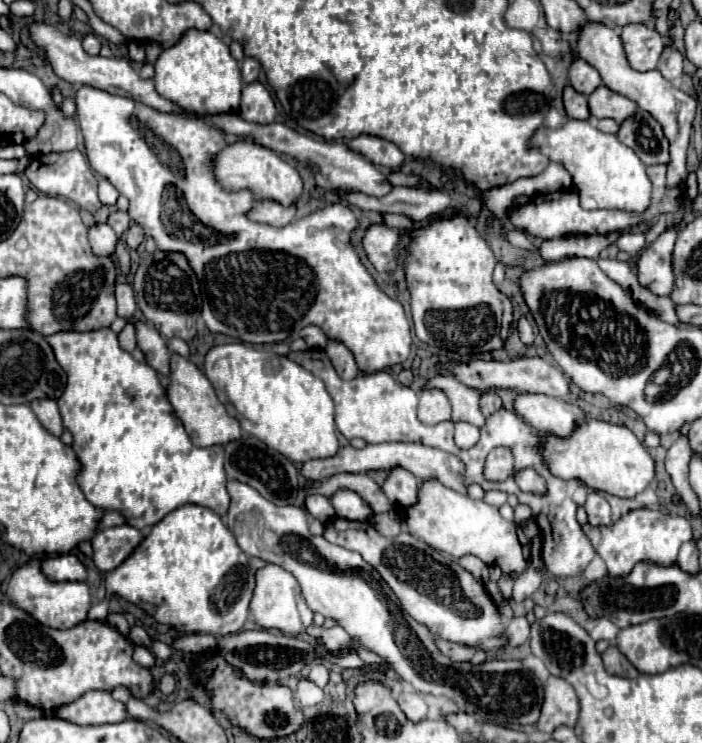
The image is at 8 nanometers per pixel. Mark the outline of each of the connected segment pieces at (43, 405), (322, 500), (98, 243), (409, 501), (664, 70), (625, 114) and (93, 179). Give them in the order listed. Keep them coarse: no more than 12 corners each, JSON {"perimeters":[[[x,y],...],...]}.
{"perimeters":[[[51,398],[33,400],[31,410],[53,434],[63,434],[57,402]],[[311,494],[305,508],[323,524],[335,518],[331,500]],[[109,224],[89,228],[89,244],[97,256],[115,252],[117,234]],[[393,470],[383,484],[391,504],[417,504],[419,480],[407,470]],[[673,50],[657,70],[675,80],[683,74],[683,58]],[[607,86],[589,96],[593,118],[617,124],[635,116],[639,106]],[[79,150],[33,158],[39,192],[89,212],[101,208],[97,176]]]}

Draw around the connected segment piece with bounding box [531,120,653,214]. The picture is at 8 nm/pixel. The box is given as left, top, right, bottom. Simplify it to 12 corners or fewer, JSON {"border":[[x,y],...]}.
{"border":[[591,122],[531,140],[573,176],[585,210],[643,214],[645,164]]}

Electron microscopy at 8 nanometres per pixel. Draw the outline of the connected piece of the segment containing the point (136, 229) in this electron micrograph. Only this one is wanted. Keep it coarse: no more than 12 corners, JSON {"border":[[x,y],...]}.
{"border":[[131,224],[125,240],[129,248],[145,240],[143,228],[139,224]]}

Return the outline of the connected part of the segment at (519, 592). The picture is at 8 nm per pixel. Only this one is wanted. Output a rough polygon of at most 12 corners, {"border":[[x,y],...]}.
{"border":[[529,564],[515,578],[513,600],[529,598],[543,582],[543,572]]}

